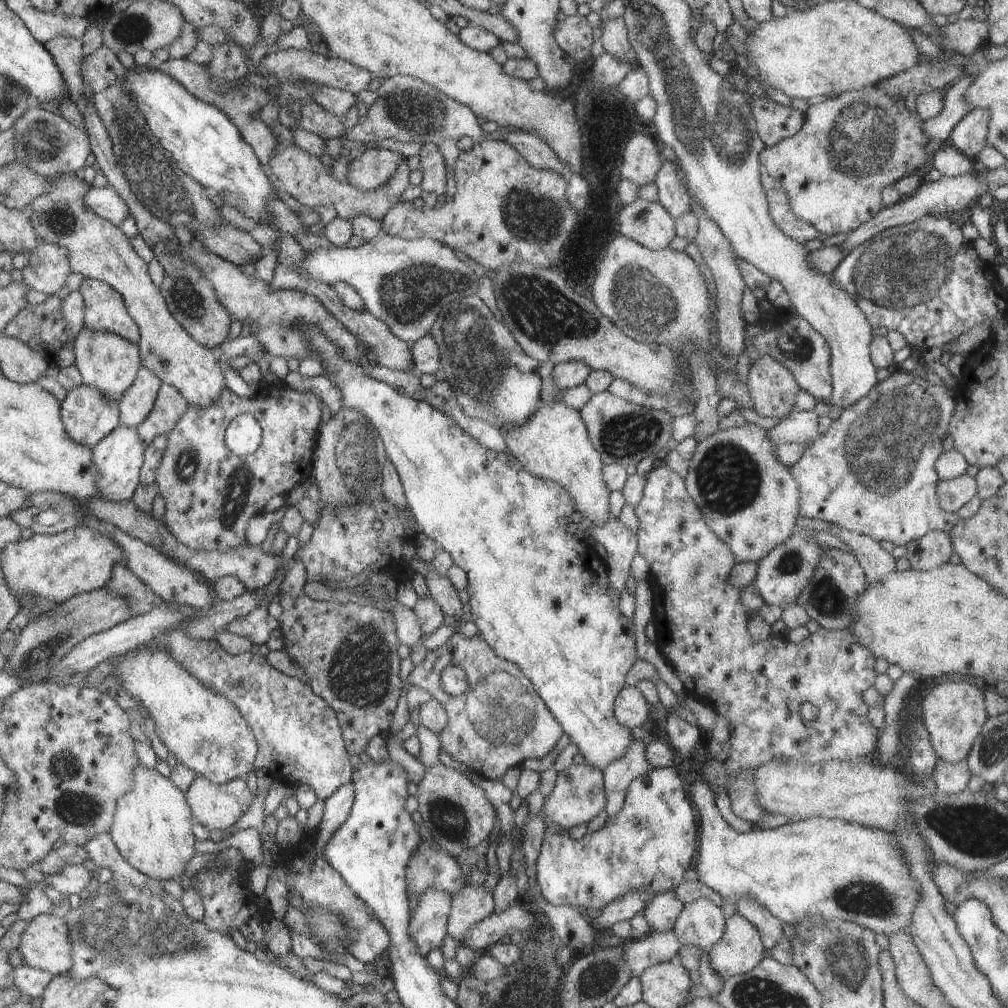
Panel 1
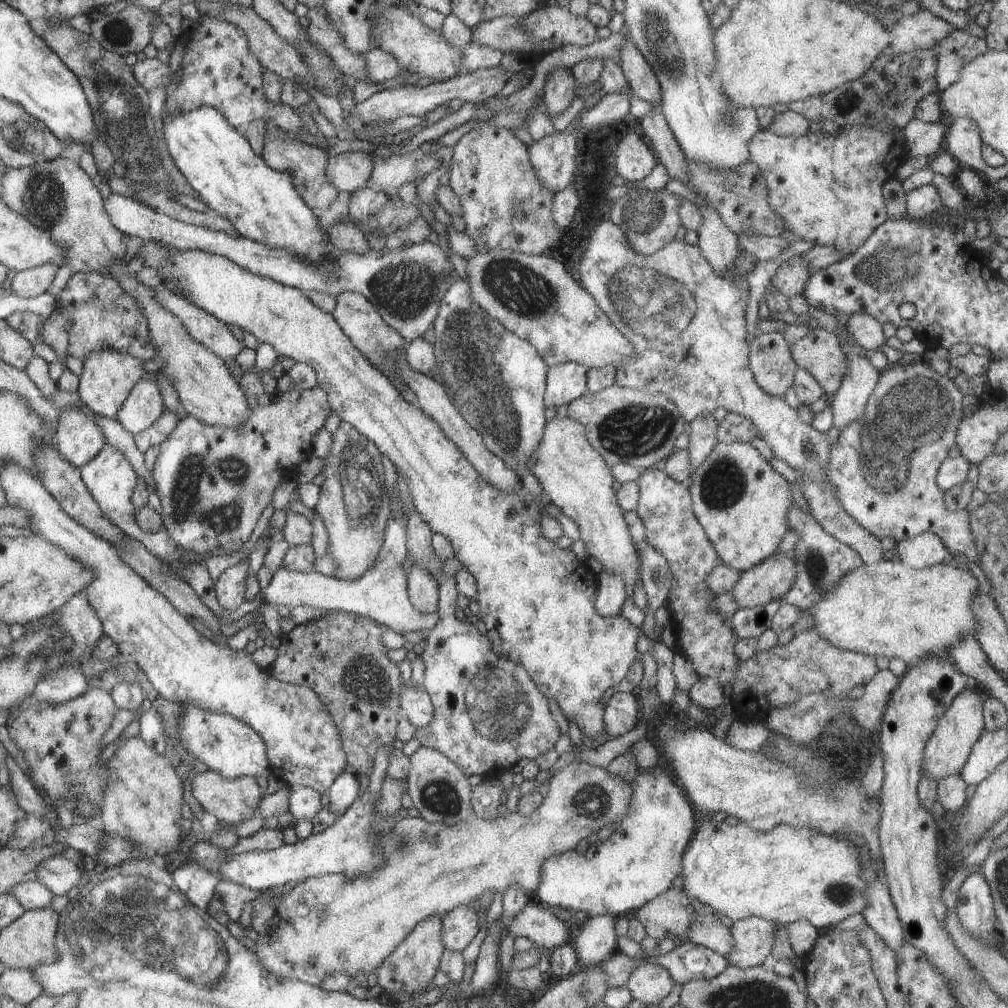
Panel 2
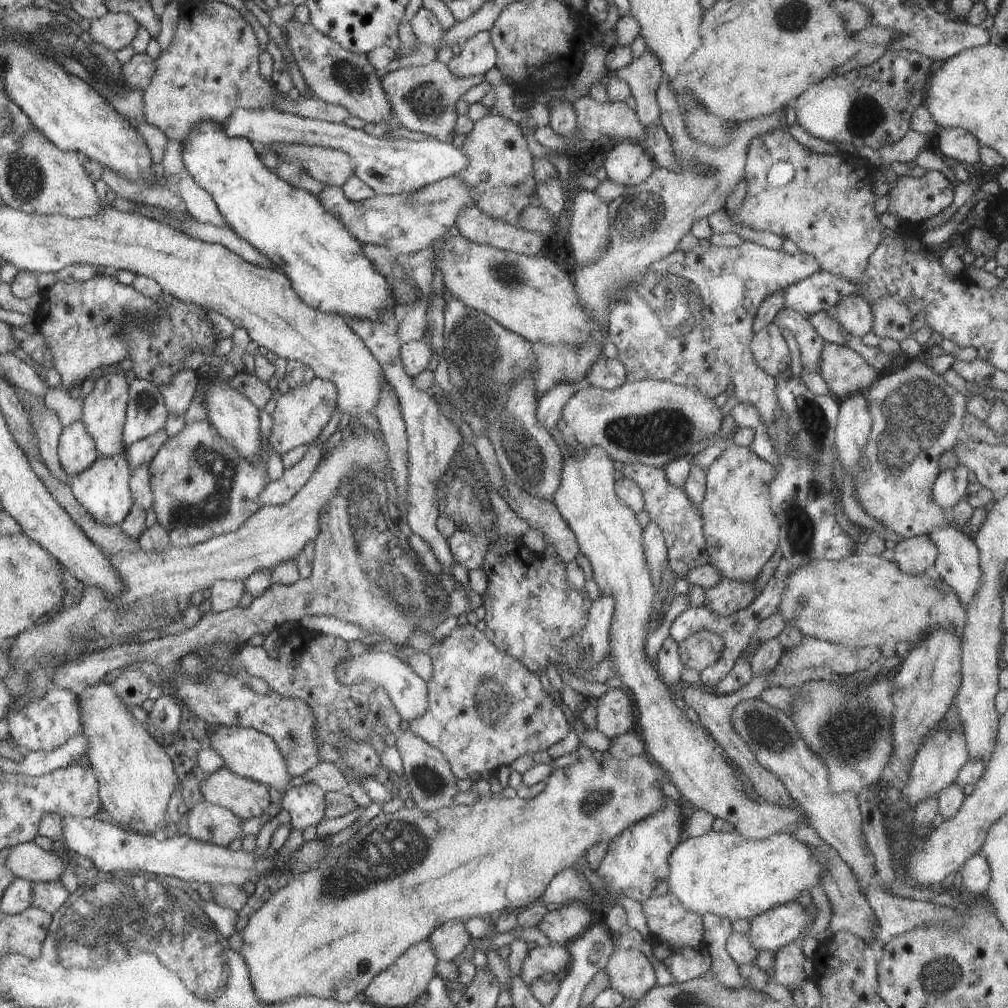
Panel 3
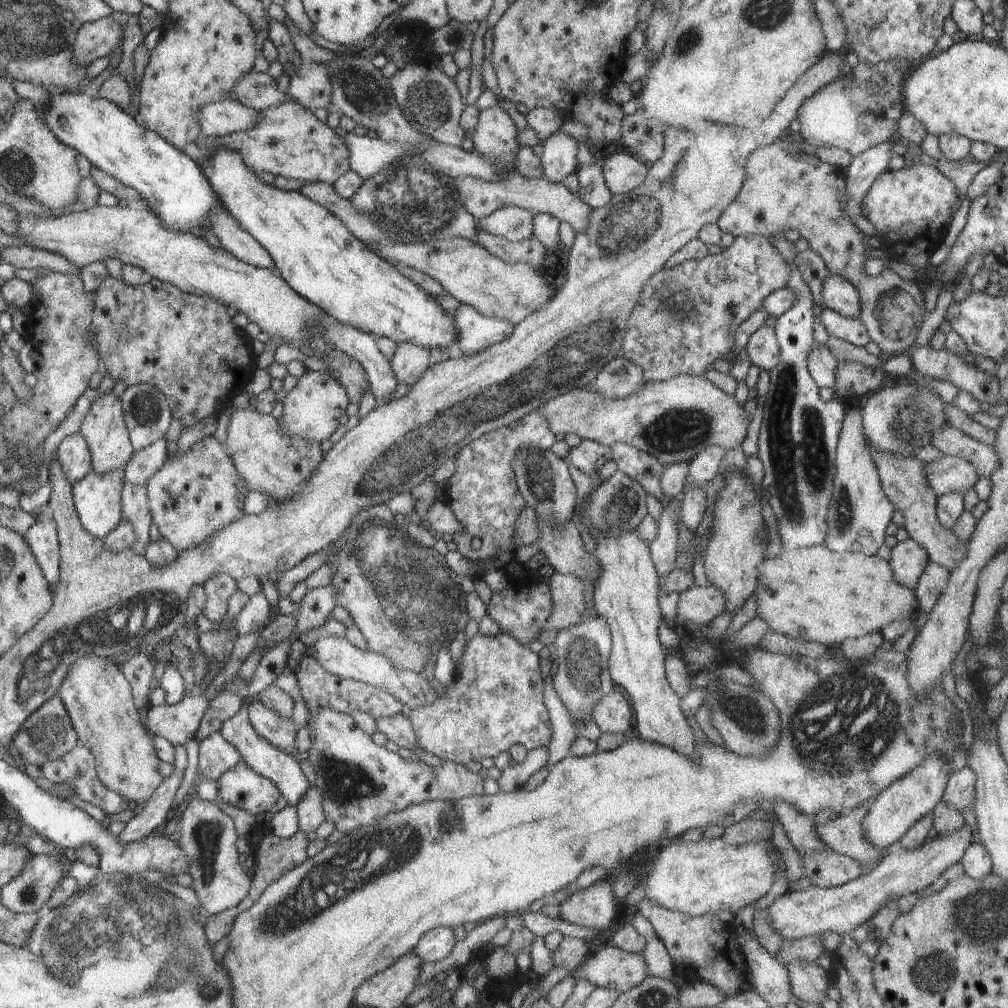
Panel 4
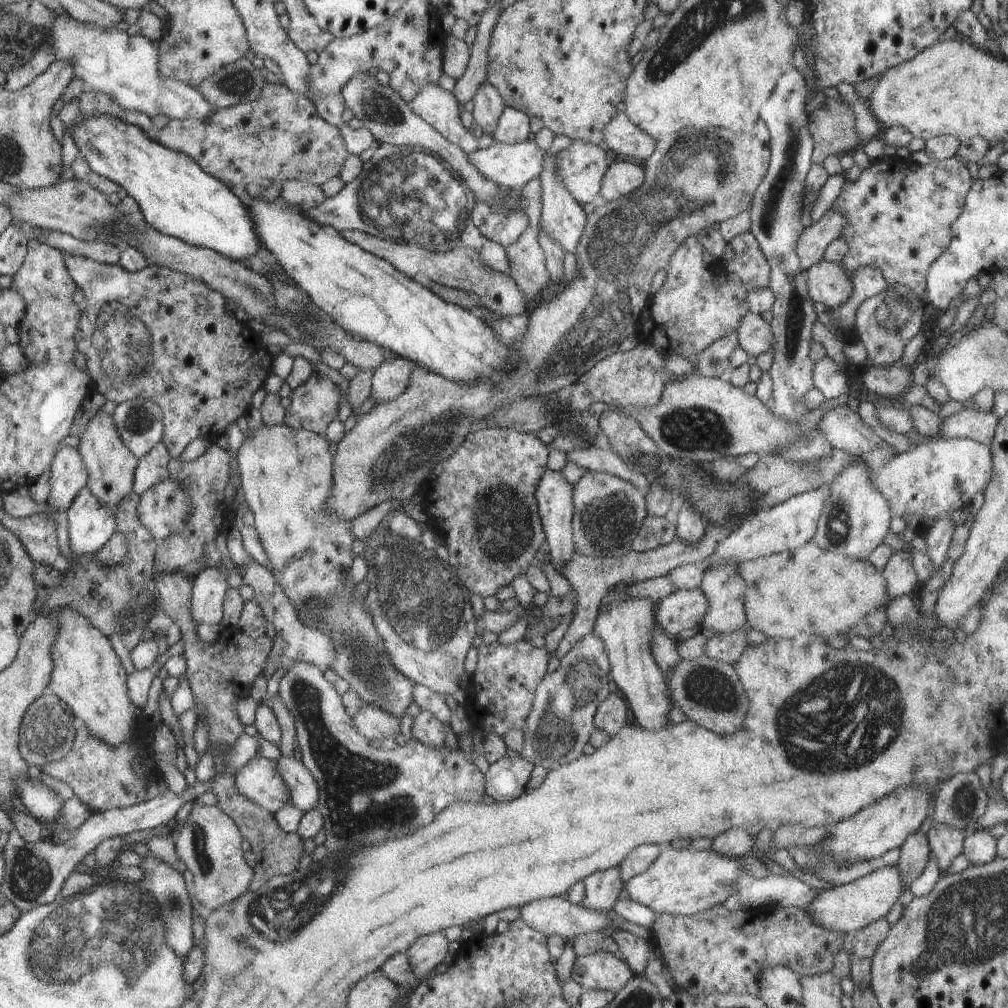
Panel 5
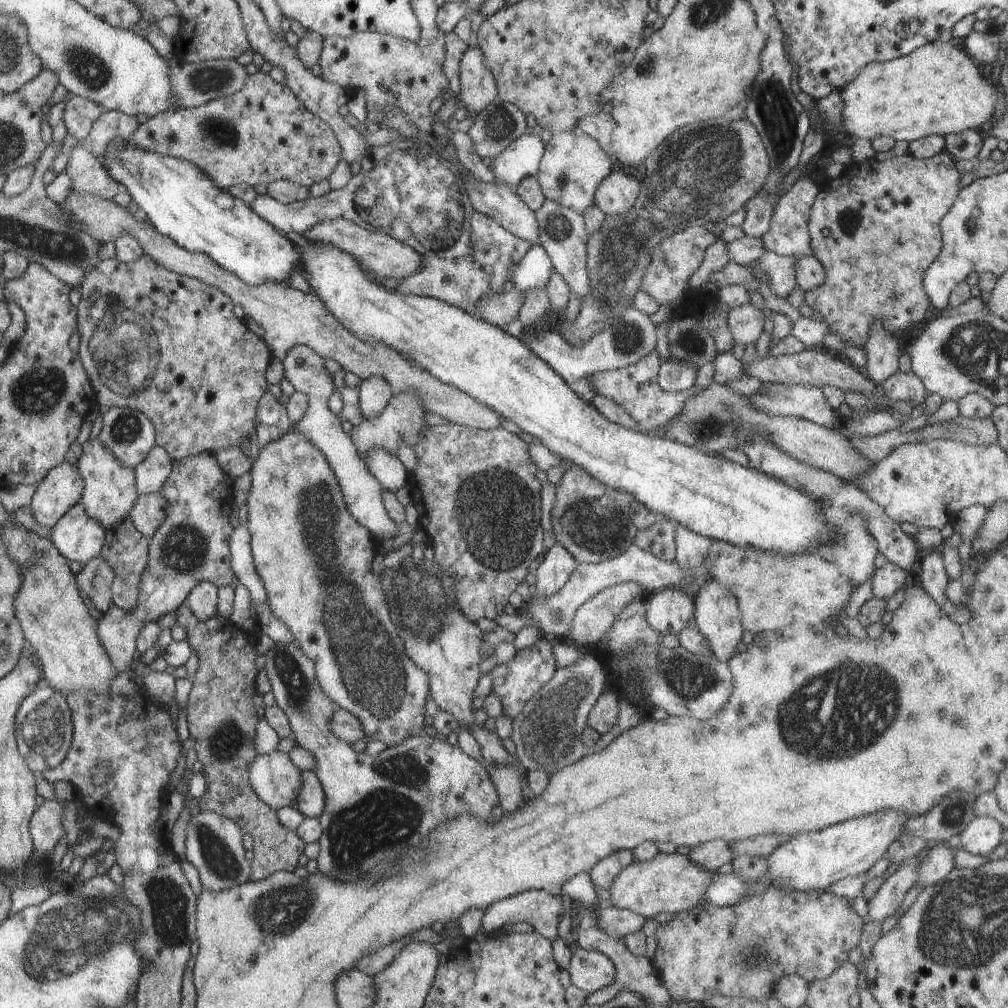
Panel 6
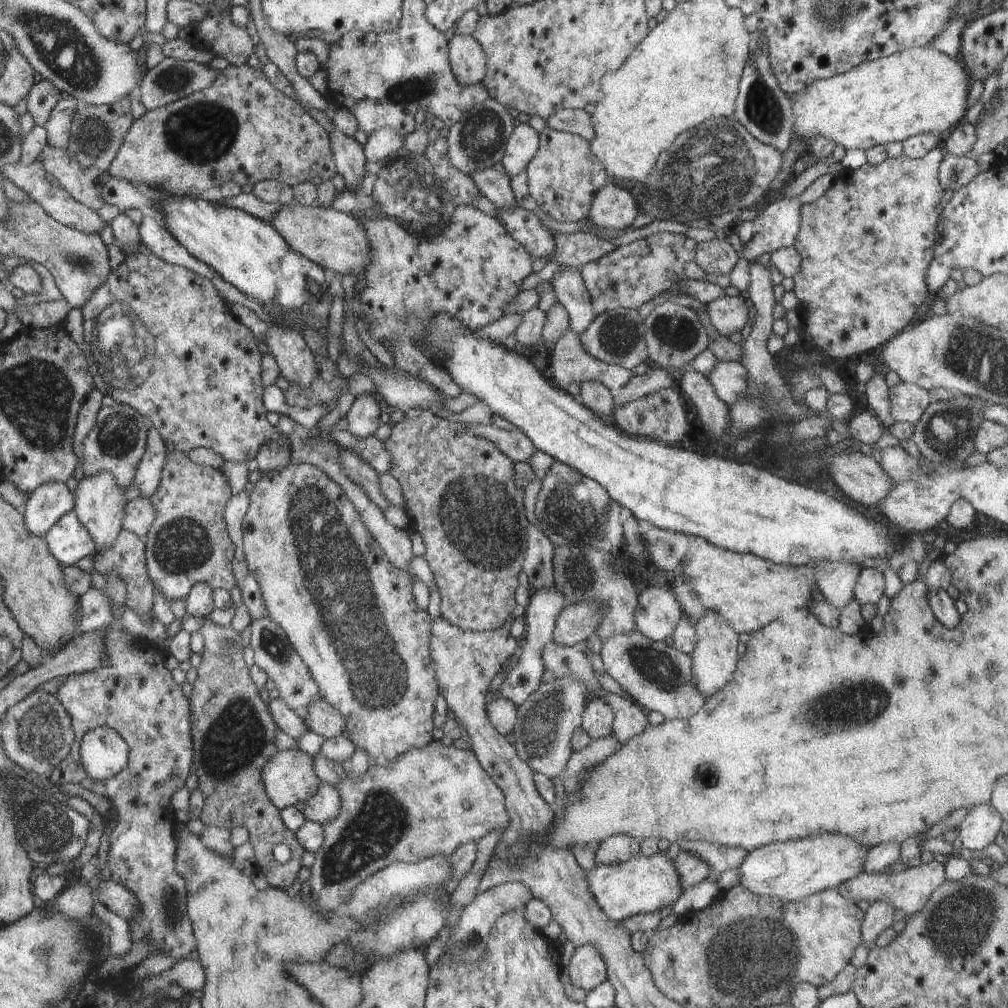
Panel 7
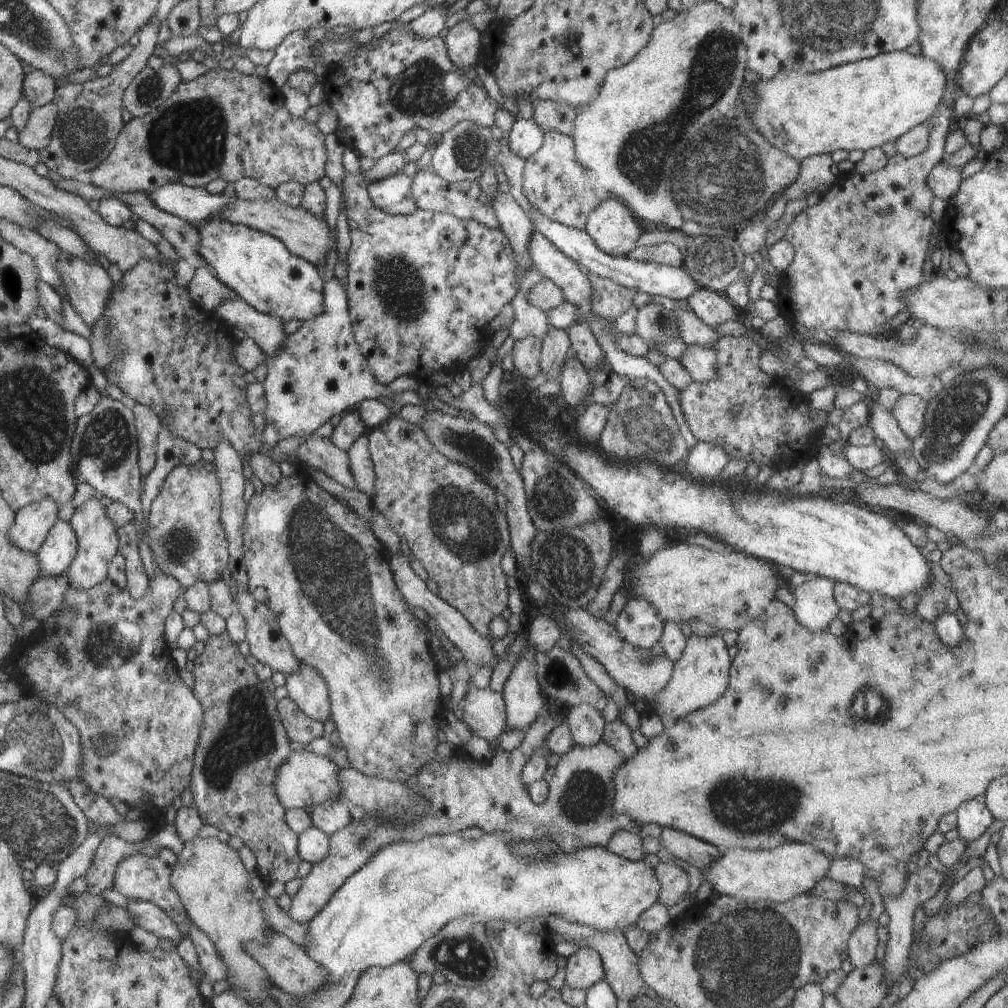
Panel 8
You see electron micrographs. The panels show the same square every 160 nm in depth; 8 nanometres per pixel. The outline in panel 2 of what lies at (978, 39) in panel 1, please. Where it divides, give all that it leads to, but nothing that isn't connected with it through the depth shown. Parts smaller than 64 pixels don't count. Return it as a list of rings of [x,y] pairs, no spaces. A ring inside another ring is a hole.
[[[922,9],[911,17],[899,16],[898,22],[887,29],[893,40],[884,54],[934,49],[955,28],[954,25],[950,25],[950,23],[944,21],[941,17],[937,17],[927,9]]]

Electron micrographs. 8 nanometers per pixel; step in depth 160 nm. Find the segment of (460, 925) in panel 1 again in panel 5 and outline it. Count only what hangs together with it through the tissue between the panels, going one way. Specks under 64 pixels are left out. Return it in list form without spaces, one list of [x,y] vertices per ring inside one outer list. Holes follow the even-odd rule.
[[[443,931],[418,937],[405,952],[414,974],[421,980],[426,980],[432,971],[442,966],[448,953],[448,939]]]

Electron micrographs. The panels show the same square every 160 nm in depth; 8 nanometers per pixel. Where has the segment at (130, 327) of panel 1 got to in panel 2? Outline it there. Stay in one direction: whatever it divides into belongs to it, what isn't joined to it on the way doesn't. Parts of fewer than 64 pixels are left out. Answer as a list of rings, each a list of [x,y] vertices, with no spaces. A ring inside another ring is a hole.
[[[94,272],[73,273],[60,296],[56,296],[56,300],[56,307],[65,308],[65,313],[72,323],[68,352],[75,367],[92,351],[103,348],[130,354],[143,362],[155,355],[144,315],[139,311],[134,299],[111,277]]]

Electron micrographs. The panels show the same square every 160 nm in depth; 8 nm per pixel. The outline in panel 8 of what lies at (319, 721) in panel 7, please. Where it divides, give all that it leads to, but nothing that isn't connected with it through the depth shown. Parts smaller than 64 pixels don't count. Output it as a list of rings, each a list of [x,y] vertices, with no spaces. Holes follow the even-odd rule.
[[[301,664],[297,673],[286,675],[284,686],[290,700],[293,700],[307,717],[322,724],[330,720],[329,690],[318,671]]]

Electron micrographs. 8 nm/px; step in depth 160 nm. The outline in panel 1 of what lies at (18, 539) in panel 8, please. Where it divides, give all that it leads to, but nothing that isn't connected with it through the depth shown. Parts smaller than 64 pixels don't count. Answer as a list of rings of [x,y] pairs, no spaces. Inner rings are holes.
[[[82,384],[67,391],[66,398],[60,403],[60,410],[67,435],[88,448],[94,448],[120,424],[117,402],[107,401],[96,387],[90,385]]]

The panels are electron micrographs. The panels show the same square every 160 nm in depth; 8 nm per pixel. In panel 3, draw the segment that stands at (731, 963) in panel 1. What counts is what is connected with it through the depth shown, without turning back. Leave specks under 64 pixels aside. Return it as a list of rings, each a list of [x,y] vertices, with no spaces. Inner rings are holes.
[[[797,901],[774,907],[748,920],[748,942],[757,954],[762,950],[774,953],[782,946],[796,942],[804,927],[810,922],[813,924],[815,915],[816,908],[807,911]]]

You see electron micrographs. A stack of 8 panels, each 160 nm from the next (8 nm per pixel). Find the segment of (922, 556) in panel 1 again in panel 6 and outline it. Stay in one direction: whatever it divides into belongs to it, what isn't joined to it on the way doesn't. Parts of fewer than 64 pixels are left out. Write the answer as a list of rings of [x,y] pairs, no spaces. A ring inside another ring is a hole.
[[[886,563],[874,570],[872,574],[872,592],[874,597],[887,601],[898,590],[906,588],[906,582],[911,579],[907,571],[894,563]]]

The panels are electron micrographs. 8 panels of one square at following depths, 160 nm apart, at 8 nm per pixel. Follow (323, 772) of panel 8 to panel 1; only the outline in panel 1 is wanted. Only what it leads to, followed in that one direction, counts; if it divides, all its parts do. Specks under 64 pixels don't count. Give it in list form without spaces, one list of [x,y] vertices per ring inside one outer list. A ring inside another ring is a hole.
[[[200,775],[196,776],[188,791],[185,792],[185,799],[190,805],[194,822],[199,822],[209,832],[235,826],[239,818],[248,810],[254,796],[255,794],[248,789],[245,778],[232,779],[227,783],[215,785]]]

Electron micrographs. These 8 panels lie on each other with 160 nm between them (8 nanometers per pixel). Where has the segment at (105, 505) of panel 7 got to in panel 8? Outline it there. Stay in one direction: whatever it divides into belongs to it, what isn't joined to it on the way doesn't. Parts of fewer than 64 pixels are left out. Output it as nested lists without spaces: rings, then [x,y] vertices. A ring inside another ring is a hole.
[[[97,494],[76,507],[76,511],[69,523],[77,536],[78,550],[74,560],[68,567],[67,574],[71,586],[81,591],[89,591],[101,583],[107,575],[108,564],[112,557],[118,553],[119,538],[117,528],[107,515],[107,506],[100,501],[102,496]]]

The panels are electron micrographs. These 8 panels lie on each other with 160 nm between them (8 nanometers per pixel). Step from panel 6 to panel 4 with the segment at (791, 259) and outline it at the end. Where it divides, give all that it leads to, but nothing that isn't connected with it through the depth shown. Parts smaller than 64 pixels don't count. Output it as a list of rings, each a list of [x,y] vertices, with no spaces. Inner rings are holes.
[[[897,138],[893,141],[884,142],[852,157],[848,172],[845,174],[846,216],[852,220],[852,224],[858,228],[858,232],[862,232],[868,237],[877,236],[878,232],[862,216],[861,202],[864,201],[864,196],[868,193],[874,180],[882,172],[889,170],[888,162],[892,156],[892,148],[898,141],[900,140]]]

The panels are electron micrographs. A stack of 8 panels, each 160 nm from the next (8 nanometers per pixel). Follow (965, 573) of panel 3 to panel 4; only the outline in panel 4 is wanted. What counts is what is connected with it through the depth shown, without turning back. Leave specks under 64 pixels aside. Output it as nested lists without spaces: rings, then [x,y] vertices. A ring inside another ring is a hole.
[[[866,438],[866,446],[870,448],[870,454],[872,454],[883,492],[895,509],[900,510],[904,516],[904,528],[908,532],[909,539],[918,542],[925,549],[931,562],[944,566],[948,573],[956,570],[958,564],[968,554],[967,544],[960,542],[954,536],[953,530],[944,528],[938,522],[937,498],[930,488],[928,480],[926,480],[924,464],[916,457],[902,456],[898,452],[884,452],[884,450],[876,448],[868,438]]]

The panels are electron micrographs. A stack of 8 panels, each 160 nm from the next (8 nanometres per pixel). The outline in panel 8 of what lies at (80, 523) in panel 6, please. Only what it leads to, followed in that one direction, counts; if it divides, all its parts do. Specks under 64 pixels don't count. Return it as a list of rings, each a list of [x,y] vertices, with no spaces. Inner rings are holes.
[[[58,519],[37,552],[41,576],[57,577],[67,574],[78,550],[77,536],[68,521]]]

